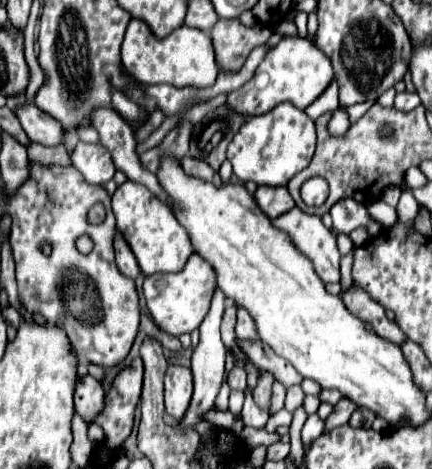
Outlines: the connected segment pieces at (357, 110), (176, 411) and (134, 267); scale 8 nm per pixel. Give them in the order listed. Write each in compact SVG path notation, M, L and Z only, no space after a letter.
M369 100L362 104L345 107L345 109L347 109L347 113L349 113L349 117L351 117L351 123L353 123L353 121L357 121L359 117L363 117L363 113L366 113L375 102L376 101L374 100Z
M169 365L165 375L165 413L179 421L189 407L193 393L193 375L189 367Z
M119 231L115 233L113 247L115 247L115 263L117 263L119 271L121 271L123 275L135 279L135 277L141 273L141 269L139 269L139 265L137 265L137 259L135 259L133 251L129 249L129 245L125 243L125 239L123 239L123 235L121 235Z

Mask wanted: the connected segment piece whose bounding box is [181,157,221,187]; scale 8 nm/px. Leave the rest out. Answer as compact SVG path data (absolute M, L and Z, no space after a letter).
M183 157L183 159L181 159L181 165L183 165L185 173L189 173L189 175L193 175L193 177L201 177L203 181L211 181L211 183L215 183L217 187L221 187L221 177L219 177L219 173L217 173L217 177L215 177L215 169L213 169L209 163L199 161L199 159L193 159L193 157Z

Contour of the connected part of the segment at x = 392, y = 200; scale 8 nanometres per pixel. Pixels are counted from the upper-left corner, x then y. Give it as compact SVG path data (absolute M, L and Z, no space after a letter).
M391 185L391 187L387 187L387 189L383 191L381 199L390 206L396 207L401 194L402 194L401 186Z

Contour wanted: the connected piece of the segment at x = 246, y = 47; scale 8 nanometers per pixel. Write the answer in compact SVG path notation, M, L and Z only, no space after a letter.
M239 19L217 21L211 29L211 41L215 51L215 61L221 71L239 71L249 57L249 53L263 45L271 37L273 29L265 25L245 27Z

